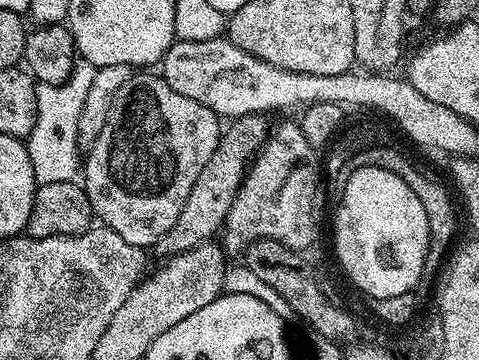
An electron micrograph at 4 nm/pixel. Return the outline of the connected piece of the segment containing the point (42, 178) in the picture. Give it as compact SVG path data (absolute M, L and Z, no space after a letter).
M78 63L73 73L58 85L37 85L37 122L29 132L27 144L31 155L31 167L38 185L77 181L79 177L79 115L83 111L83 99L87 99L87 87L91 87L95 69L92 65Z

